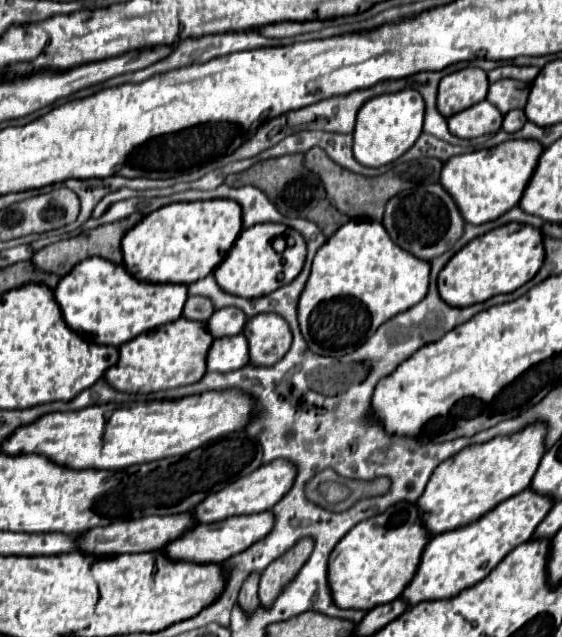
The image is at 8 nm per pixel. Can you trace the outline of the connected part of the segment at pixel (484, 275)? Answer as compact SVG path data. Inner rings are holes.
M510 222L494 228L456 252L438 276L440 296L450 306L472 306L496 294L508 294L532 280L544 264L542 232L534 226Z

